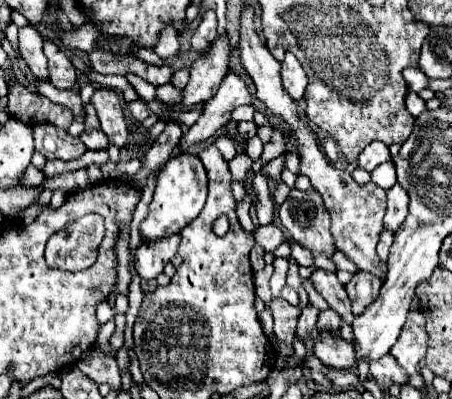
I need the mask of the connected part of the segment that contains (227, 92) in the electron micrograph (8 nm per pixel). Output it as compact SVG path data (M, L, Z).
M228 72L216 96L210 98L210 102L204 102L200 118L182 136L182 148L186 150L188 146L212 136L216 130L220 130L230 120L232 110L242 104L252 104L252 94L246 82L238 74Z

